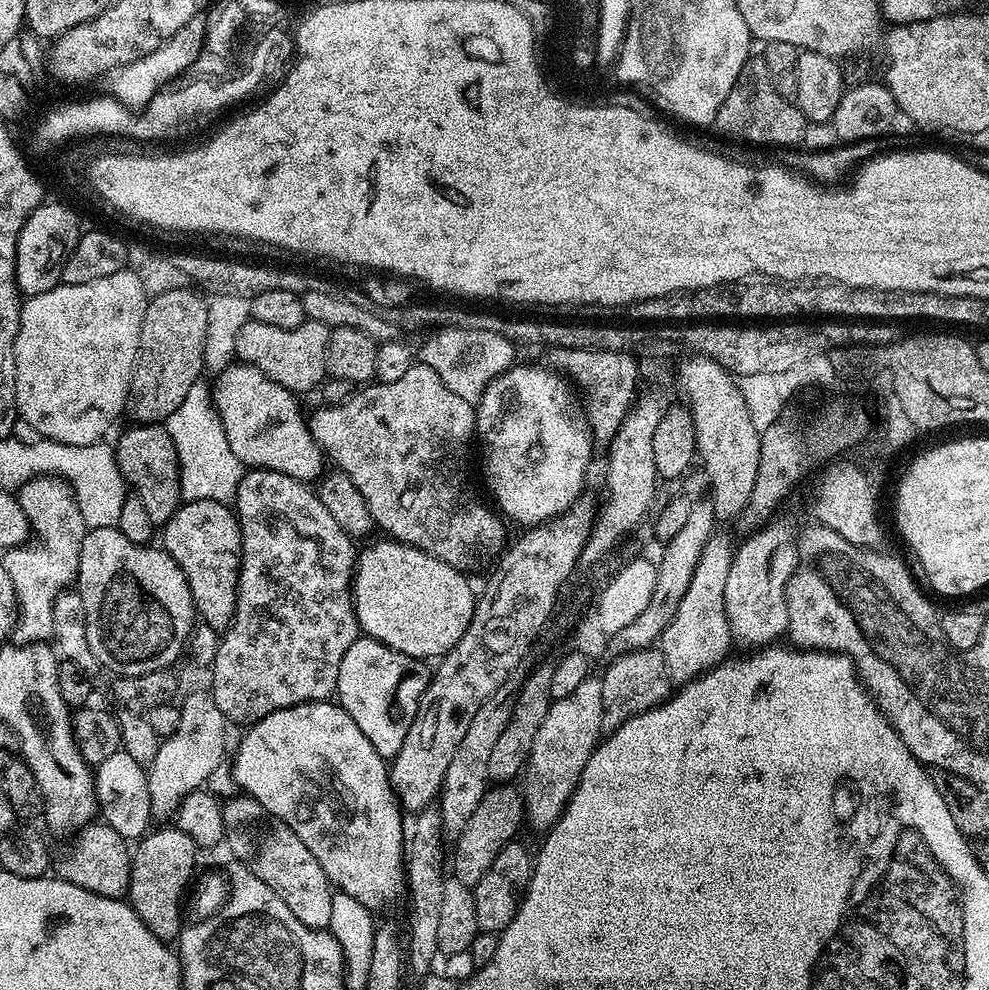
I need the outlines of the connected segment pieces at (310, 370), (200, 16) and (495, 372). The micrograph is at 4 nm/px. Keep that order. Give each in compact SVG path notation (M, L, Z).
M249 319L237 335L235 359L262 370L266 378L278 382L278 386L293 394L308 392L326 380L326 346L328 333L326 325L305 319L302 326L294 330L278 330L278 326L266 326L266 322Z
M197 13L194 18L190 18L186 26L174 35L158 50L144 55L142 59L123 64L105 72L101 83L101 88L107 95L110 95L126 105L138 110L147 104L149 100L171 80L183 75L187 70L197 63L206 46L206 32L208 18L205 13Z
M437 328L418 348L419 363L430 366L458 398L466 398L473 406L479 404L489 382L513 367L517 349L511 340L490 330L462 330L461 328Z

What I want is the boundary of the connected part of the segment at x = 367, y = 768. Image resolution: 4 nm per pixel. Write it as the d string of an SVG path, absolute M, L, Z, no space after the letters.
M336 702L296 704L293 708L279 708L277 712L269 714L264 720L251 725L245 732L248 733L241 738L240 745L236 748L236 761L232 764L232 776L236 779L237 786L240 787L237 789L243 790L252 799L257 800L267 812L277 816L286 826L290 826L290 830L294 830L294 834L298 834L298 838L306 842L306 850L310 850L310 854L318 858L322 870L339 891L352 895L358 902L367 906L380 904L383 900L390 899L391 896L403 897L406 892L405 885L402 883L402 877L406 872L406 842L404 839L406 824L404 828L403 820L405 817L402 815L398 797L392 790L391 779L386 778L385 761L377 757L374 746L370 746L366 737L360 735L358 722L354 722L354 718L350 718L350 714L346 714L346 710Z

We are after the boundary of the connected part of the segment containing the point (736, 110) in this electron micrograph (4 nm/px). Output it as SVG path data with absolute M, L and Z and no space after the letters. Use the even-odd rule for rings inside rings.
M760 54L751 55L743 64L735 86L727 96L726 102L719 107L714 124L724 134L754 144L778 146L777 148L797 145L796 142L800 141L804 134L805 126L808 126L799 105L774 90L764 57Z

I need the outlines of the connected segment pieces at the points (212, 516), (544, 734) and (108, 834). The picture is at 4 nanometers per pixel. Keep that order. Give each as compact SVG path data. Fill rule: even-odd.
M190 500L181 503L175 514L163 525L164 541L162 547L171 554L174 562L182 570L190 586L192 606L197 617L200 616L212 628L227 630L232 625L232 616L236 613L236 589L240 587L240 522L235 511L227 503L219 500Z
M589 674L582 686L574 690L574 694L551 701L549 712L533 740L522 776L522 798L529 825L546 832L560 819L577 782L580 781L586 762L601 739L600 732L602 733L604 728L601 716L602 682L596 674Z
M93 822L71 837L68 849L55 861L55 871L59 879L70 882L87 892L105 896L111 900L119 900L128 891L130 870L132 869L132 852L129 841L118 834L109 824Z

